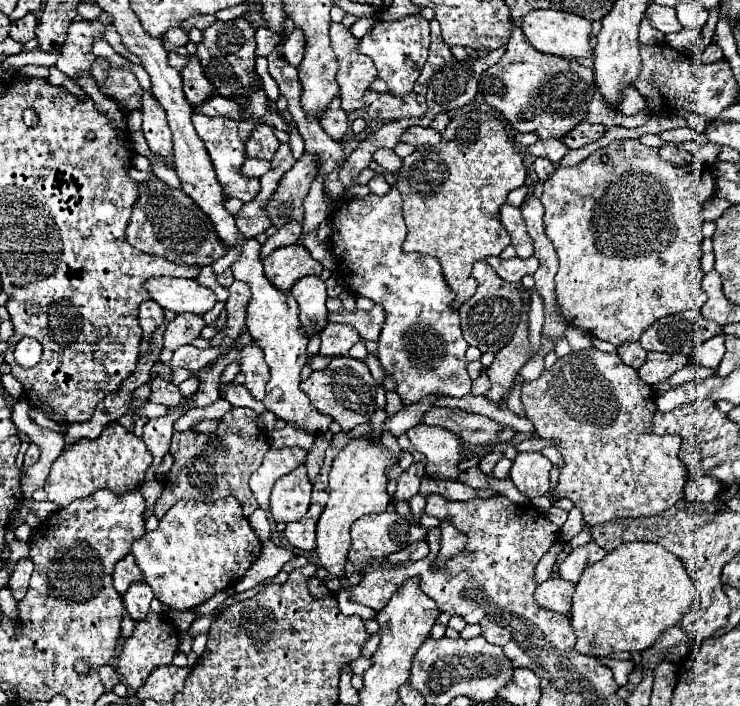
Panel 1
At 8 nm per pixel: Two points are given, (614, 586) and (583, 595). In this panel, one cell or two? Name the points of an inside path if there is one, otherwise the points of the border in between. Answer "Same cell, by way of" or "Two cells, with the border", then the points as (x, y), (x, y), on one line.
Same cell, by way of (590, 597)

